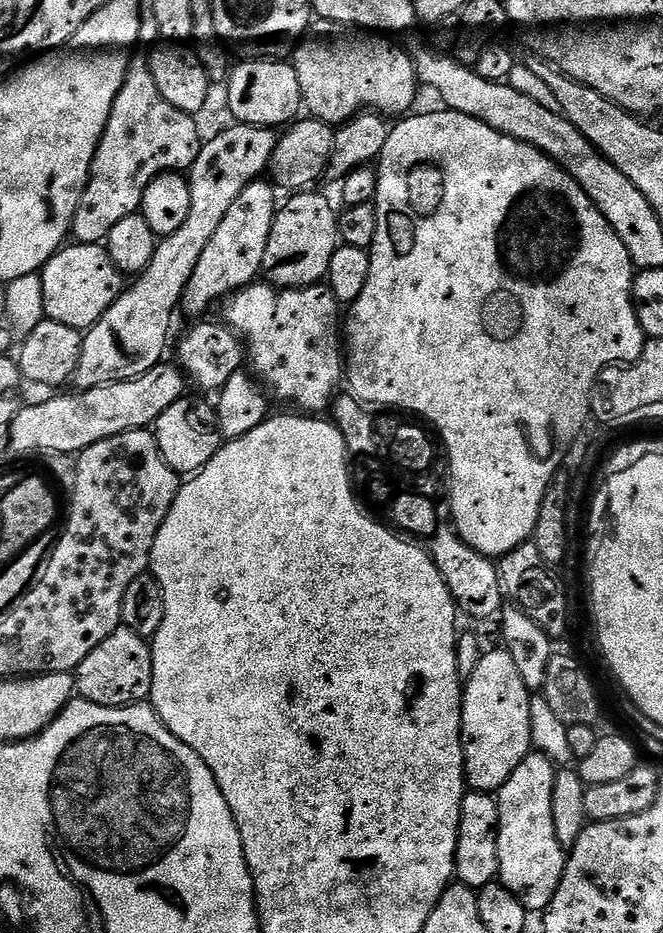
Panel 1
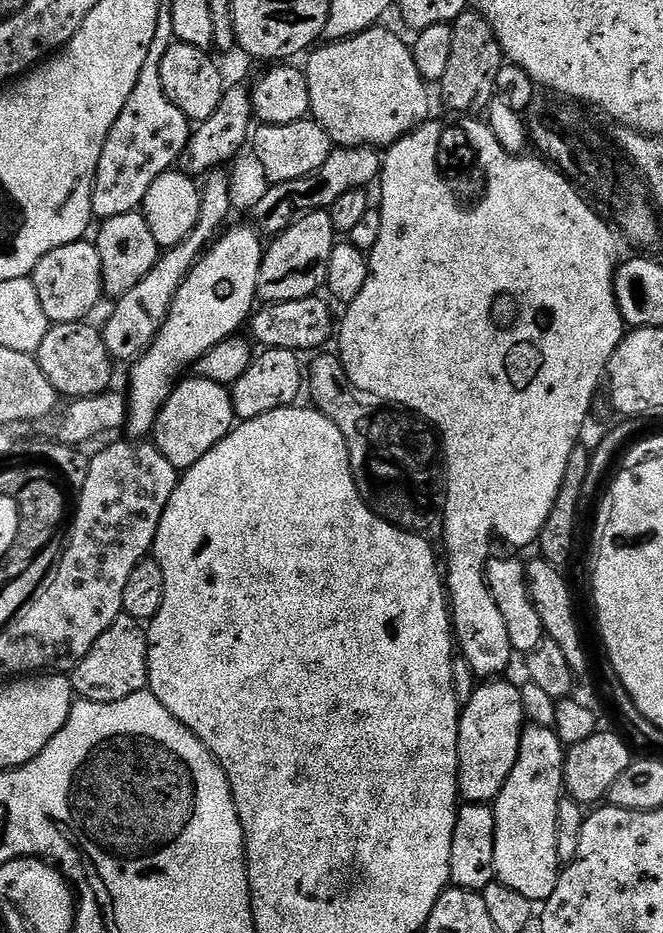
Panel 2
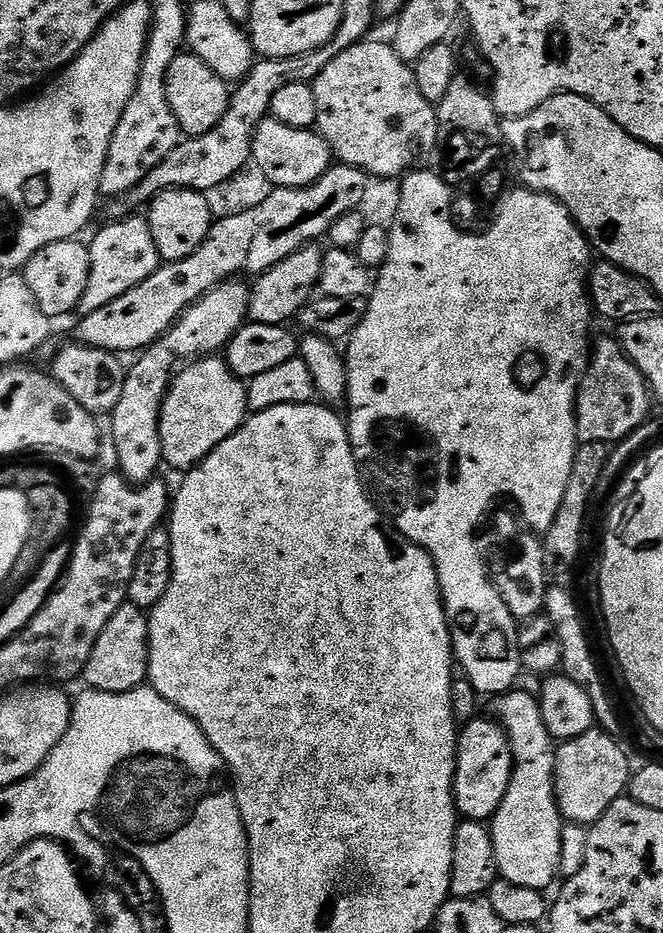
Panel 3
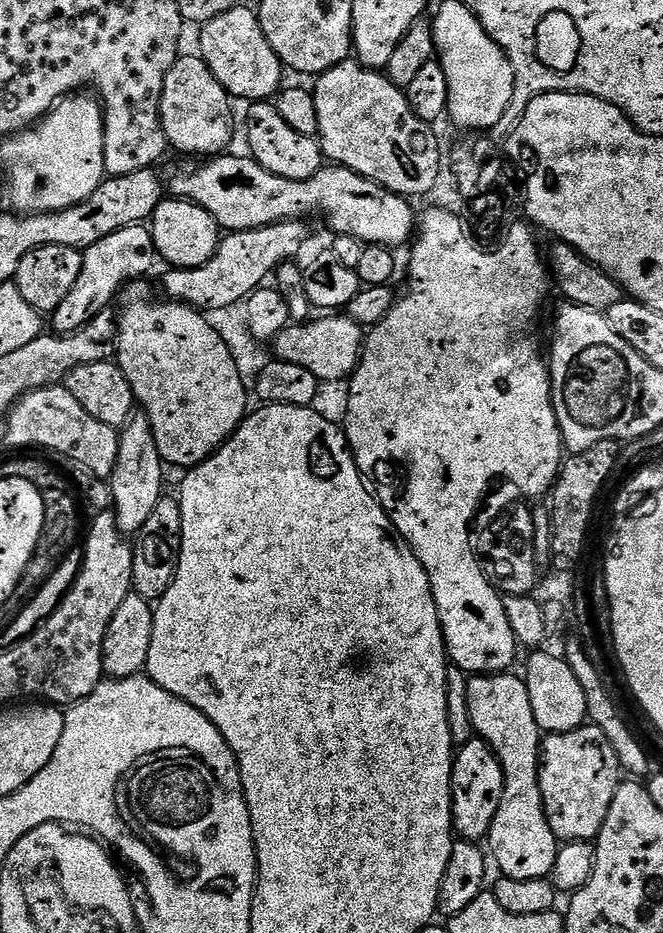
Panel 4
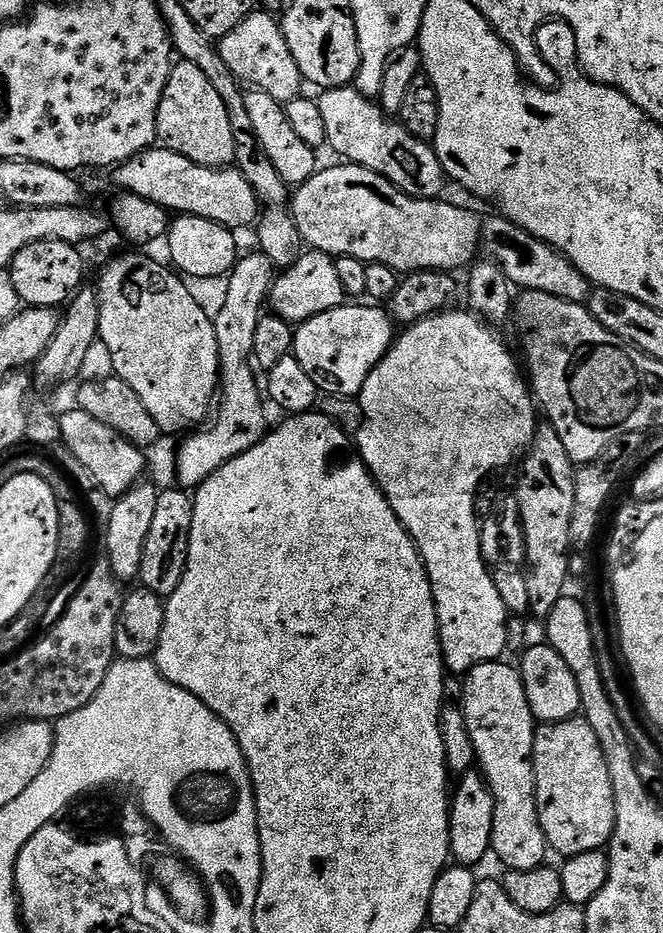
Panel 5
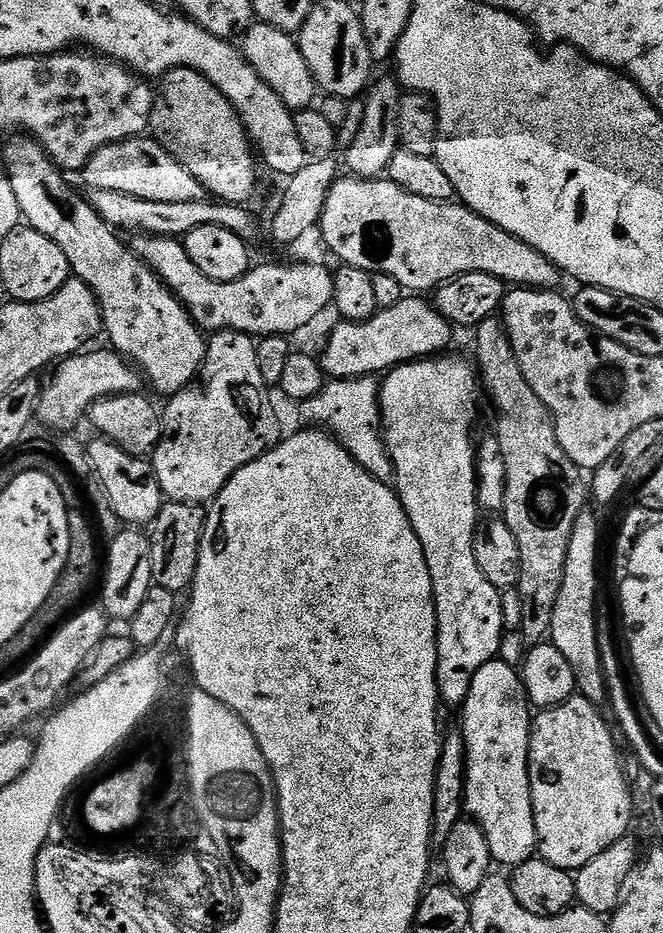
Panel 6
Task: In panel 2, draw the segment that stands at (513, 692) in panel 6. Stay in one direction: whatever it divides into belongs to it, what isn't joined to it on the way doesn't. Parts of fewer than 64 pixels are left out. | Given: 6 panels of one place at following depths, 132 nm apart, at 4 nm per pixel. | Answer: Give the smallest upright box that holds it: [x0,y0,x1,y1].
[494,723,566,902]

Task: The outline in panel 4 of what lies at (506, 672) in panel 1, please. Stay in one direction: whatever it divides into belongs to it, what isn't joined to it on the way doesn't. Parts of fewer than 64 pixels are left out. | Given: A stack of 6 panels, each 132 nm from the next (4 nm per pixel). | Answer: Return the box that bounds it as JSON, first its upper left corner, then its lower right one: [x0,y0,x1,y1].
[452,738,504,842]

